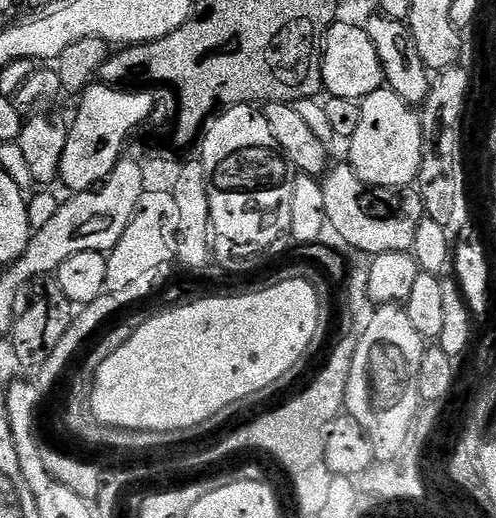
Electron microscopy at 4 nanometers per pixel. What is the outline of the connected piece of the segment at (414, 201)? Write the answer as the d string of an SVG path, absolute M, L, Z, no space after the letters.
M348 164L330 165L320 184L325 221L345 246L354 246L374 256L412 251L415 232L419 232L419 224L427 217L423 196L416 185L369 186Z

